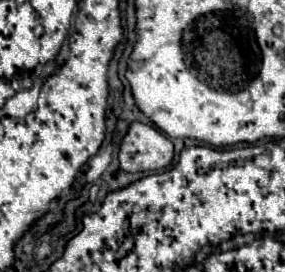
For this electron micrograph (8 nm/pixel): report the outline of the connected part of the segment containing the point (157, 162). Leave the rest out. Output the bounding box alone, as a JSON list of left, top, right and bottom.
[119,123,173,171]

